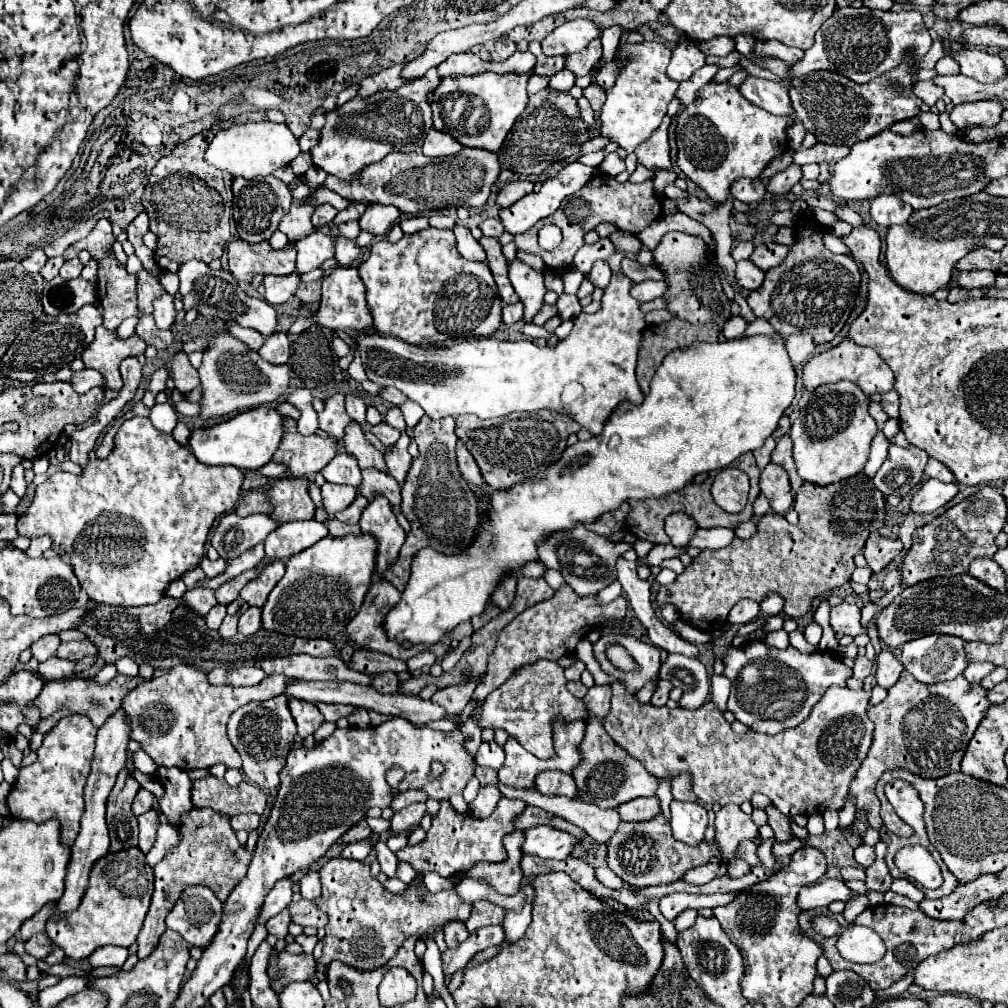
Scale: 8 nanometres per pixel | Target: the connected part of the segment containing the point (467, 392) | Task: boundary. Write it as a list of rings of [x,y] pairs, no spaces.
[[[612,274],[610,284],[604,288],[602,310],[596,314],[580,314],[574,320],[574,328],[568,338],[560,340],[554,348],[536,346],[534,342],[504,342],[496,338],[476,338],[476,340],[460,340],[444,346],[418,348],[414,344],[406,344],[394,336],[382,336],[378,332],[356,332],[352,334],[356,340],[356,348],[360,352],[364,370],[368,378],[382,386],[394,386],[404,392],[410,400],[420,404],[432,420],[440,420],[444,416],[460,416],[460,414],[476,414],[478,418],[500,418],[512,412],[536,412],[536,410],[556,410],[570,414],[580,426],[584,426],[592,436],[602,434],[602,426],[616,410],[620,402],[642,404],[644,394],[636,382],[636,358],[638,344],[642,342],[642,330],[646,326],[644,314],[640,312],[640,302],[630,296],[630,288],[634,282],[626,280],[622,274]]]

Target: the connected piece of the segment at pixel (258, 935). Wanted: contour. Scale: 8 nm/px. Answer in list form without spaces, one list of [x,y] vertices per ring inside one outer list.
[[[256,924],[254,928],[254,932],[248,939],[247,952],[245,956],[246,969],[249,968],[251,958],[253,957],[258,946],[266,939],[267,935],[268,935],[268,932],[265,927],[265,924]]]

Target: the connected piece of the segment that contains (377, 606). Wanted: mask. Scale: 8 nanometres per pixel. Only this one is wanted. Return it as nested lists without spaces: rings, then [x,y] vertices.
[[[380,578],[380,580],[374,580],[374,584],[370,586],[370,590],[368,590],[368,594],[366,594],[366,598],[364,598],[364,604],[362,604],[360,612],[358,612],[358,614],[350,620],[350,624],[346,626],[346,638],[348,638],[348,642],[358,644],[362,650],[384,652],[384,654],[388,654],[388,656],[392,656],[392,658],[408,660],[410,656],[414,656],[414,654],[418,654],[418,652],[424,652],[424,650],[430,650],[430,652],[434,652],[436,656],[444,656],[444,654],[450,650],[450,642],[452,642],[452,640],[462,640],[462,638],[466,638],[466,636],[472,634],[472,624],[470,624],[470,622],[462,622],[462,624],[458,624],[450,634],[446,634],[440,642],[436,642],[436,644],[416,644],[416,646],[412,646],[410,650],[406,650],[406,648],[398,646],[398,642],[390,640],[388,634],[386,634],[386,630],[384,630],[386,612],[398,604],[398,598],[400,598],[400,592],[398,592],[390,582],[386,582],[386,580],[382,580],[382,578]]]

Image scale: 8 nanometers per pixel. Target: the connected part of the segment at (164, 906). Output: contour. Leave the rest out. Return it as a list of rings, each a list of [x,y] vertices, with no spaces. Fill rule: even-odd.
[[[192,808],[190,812],[182,814],[176,830],[180,834],[178,844],[172,846],[164,854],[164,858],[154,866],[152,904],[136,940],[138,960],[144,960],[146,956],[150,956],[152,950],[158,946],[158,940],[166,930],[164,918],[174,908],[176,900],[182,896],[186,886],[208,886],[224,902],[230,896],[234,884],[242,880],[250,864],[252,854],[246,850],[244,844],[238,842],[236,832],[230,826],[230,816],[226,814],[212,812],[210,808]]]

